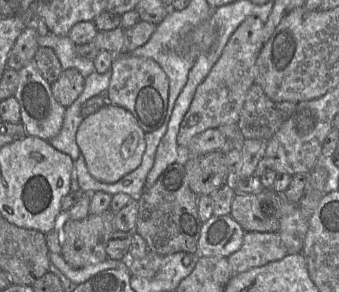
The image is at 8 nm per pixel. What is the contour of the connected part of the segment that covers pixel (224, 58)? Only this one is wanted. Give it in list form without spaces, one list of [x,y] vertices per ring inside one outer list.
[[[256,16],[247,17],[232,34],[207,77],[197,87],[177,136],[177,143],[182,150],[187,149],[193,137],[207,129],[237,124],[246,95],[255,83],[256,61],[264,46],[264,25]]]

